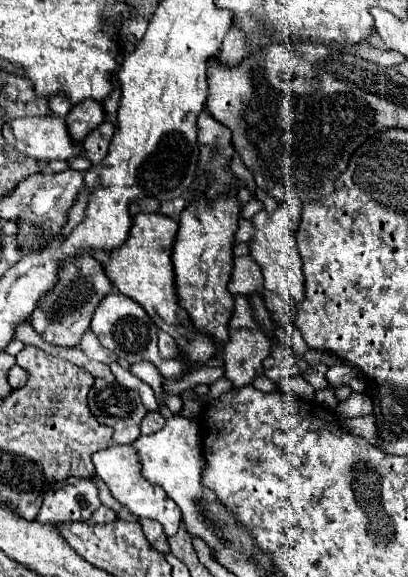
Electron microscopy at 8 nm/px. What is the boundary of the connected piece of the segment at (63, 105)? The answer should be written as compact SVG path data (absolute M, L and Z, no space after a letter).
M58 96L56 100L50 100L50 112L52 112L54 116L64 118L64 116L68 114L68 110L70 110L70 108L72 108L72 106L70 106L70 102L62 100L62 96Z

